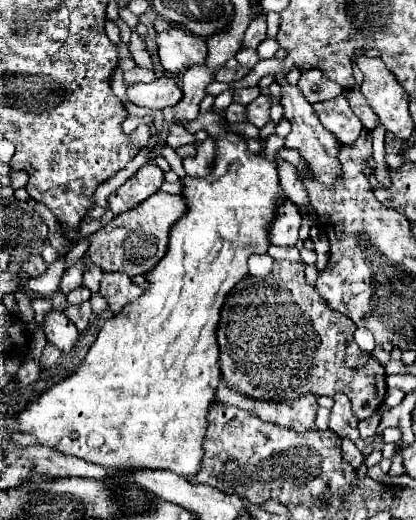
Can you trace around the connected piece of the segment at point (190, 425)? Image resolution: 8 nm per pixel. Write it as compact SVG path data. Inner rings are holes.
M208 110L194 122L182 122L182 126L192 134L206 130L216 142L216 156L208 176L184 176L180 180L188 210L180 222L172 226L164 258L146 274L150 288L136 298L136 302L126 304L118 316L106 320L98 340L92 344L86 360L76 372L46 390L16 416L16 422L20 432L36 436L40 444L88 462L120 470L174 470L188 478L198 472L204 452L202 442L208 408L214 402L214 390L222 378L216 340L222 306L240 278L248 276L246 260L252 254L266 254L270 246L270 218L274 218L276 206L288 200L288 196L278 182L276 166L264 156L252 154L244 136L228 128L222 112Z

